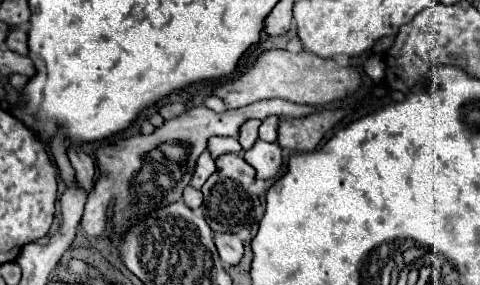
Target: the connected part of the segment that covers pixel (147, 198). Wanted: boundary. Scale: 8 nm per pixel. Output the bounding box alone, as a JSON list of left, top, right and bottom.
[82,99,316,237]

